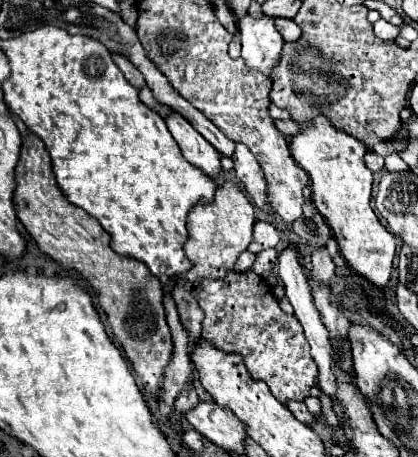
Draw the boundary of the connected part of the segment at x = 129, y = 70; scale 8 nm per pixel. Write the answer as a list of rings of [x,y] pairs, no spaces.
[[[112,55],[114,57],[114,63],[118,63],[118,67],[122,69],[122,73],[124,73],[124,77],[136,87],[136,89],[144,89],[144,87],[148,87],[146,85],[146,79],[142,77],[142,73],[126,59],[126,57],[122,57],[122,55]]]

